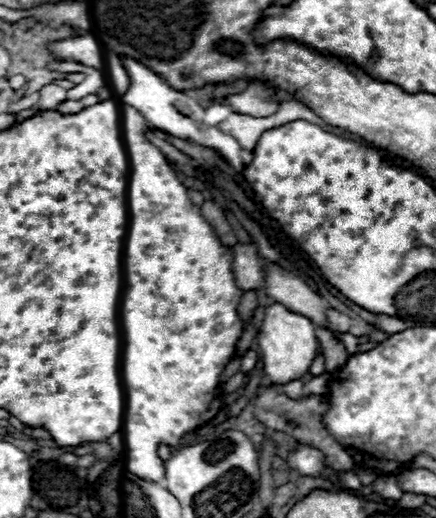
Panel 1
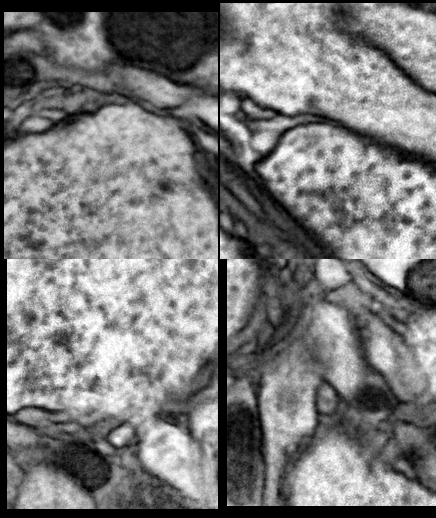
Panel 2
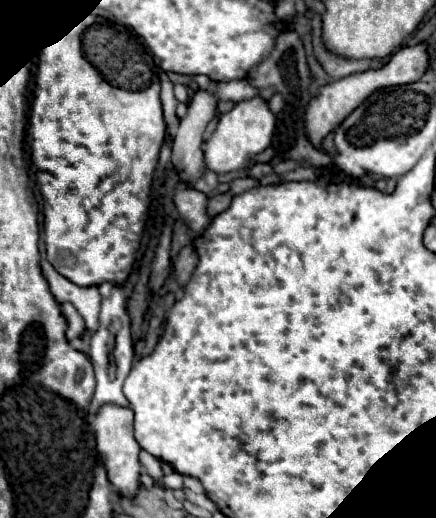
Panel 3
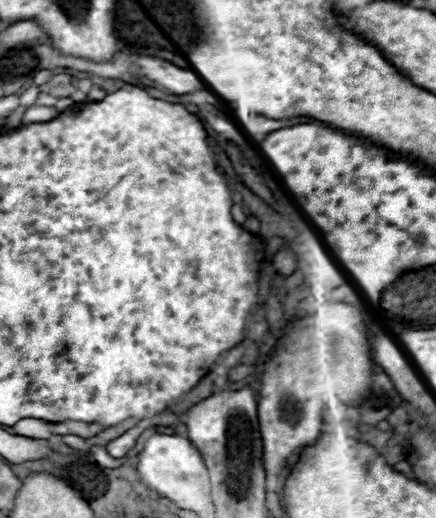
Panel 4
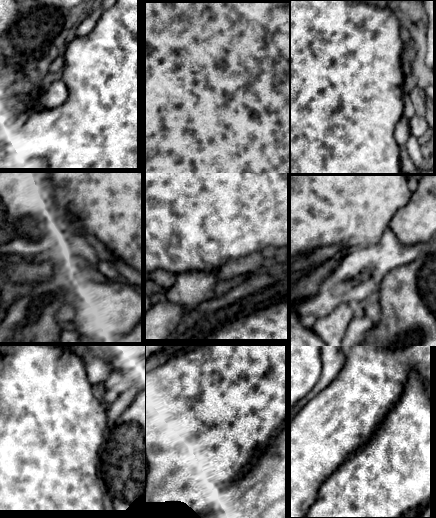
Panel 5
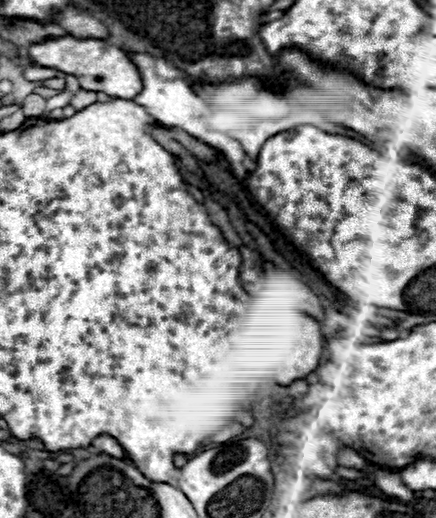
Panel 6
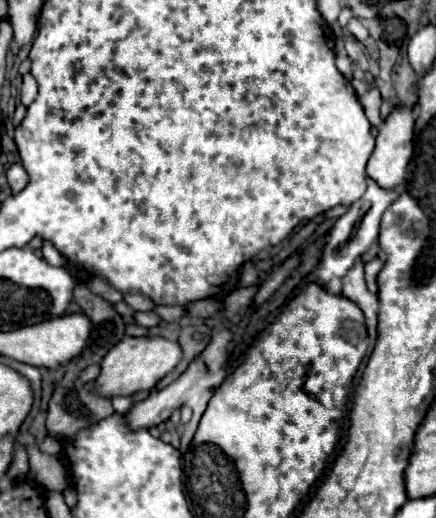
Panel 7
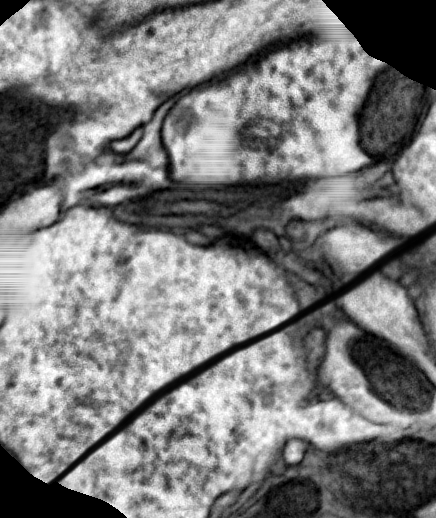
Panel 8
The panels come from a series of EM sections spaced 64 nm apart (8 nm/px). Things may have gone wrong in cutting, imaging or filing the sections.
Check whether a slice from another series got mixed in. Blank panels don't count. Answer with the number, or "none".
none

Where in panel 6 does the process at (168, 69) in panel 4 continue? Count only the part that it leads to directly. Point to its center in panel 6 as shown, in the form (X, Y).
(101, 68)

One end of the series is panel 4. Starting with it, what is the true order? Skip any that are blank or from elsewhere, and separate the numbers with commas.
4, 2, 8, 7, 3, 5, 1, 6

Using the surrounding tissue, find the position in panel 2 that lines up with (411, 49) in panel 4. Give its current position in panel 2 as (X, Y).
(420, 53)

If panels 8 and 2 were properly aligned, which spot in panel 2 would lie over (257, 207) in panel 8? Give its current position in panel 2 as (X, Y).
(289, 248)

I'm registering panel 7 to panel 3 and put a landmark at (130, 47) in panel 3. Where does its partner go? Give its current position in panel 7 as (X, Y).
(197, 488)

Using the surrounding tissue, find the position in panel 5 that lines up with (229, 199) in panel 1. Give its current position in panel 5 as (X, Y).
(265, 279)

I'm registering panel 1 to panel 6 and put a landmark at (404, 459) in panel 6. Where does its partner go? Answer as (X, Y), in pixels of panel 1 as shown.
(398, 465)

